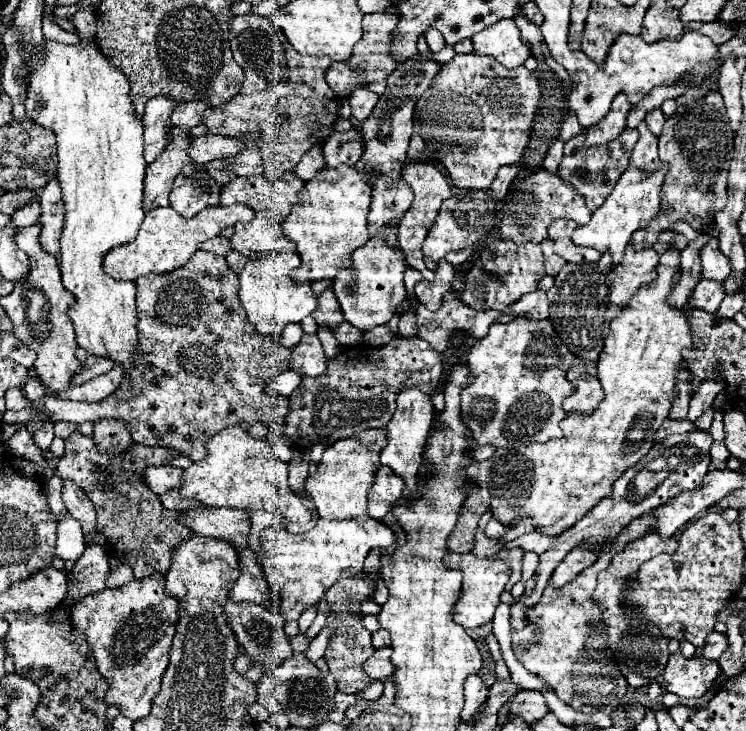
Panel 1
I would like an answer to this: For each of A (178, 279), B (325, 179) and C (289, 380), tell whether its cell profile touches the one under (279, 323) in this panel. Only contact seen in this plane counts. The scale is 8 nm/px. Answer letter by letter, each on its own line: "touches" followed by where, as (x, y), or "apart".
A: touches (245, 311)
B: touches (301, 282)
C: apart

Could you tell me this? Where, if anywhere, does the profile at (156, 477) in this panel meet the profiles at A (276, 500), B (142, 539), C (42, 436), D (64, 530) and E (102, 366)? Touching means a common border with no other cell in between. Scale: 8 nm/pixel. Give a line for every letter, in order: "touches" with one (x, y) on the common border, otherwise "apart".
A: touches (180, 479)
B: touches (145, 483)
C: apart
D: apart
E: apart

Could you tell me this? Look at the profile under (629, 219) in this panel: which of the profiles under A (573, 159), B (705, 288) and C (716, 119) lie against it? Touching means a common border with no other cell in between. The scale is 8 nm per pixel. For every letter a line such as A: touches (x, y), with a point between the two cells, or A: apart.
A: touches (612, 190)
B: apart
C: touches (659, 203)

